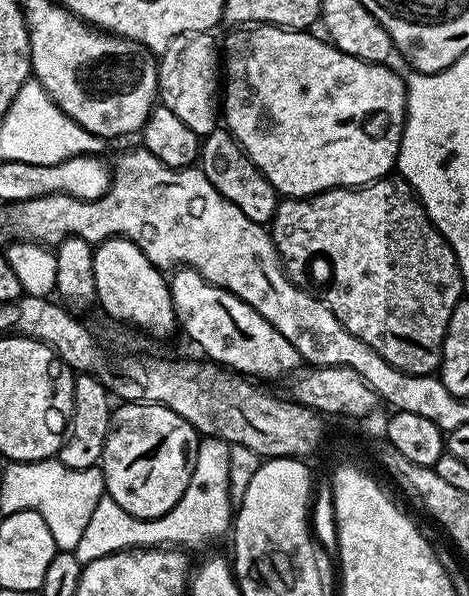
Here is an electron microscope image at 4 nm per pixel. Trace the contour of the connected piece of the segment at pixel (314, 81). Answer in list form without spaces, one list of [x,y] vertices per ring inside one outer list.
[[[274,24],[260,26],[237,26],[225,36],[223,40],[223,124],[240,144],[241,149],[255,162],[255,166],[265,175],[267,182],[282,197],[300,198],[314,196],[325,192],[329,188],[360,188],[362,184],[372,184],[375,180],[382,180],[384,176],[394,171],[401,135],[405,129],[405,107],[407,94],[405,93],[406,81],[401,80],[397,72],[389,69],[388,63],[372,64],[363,62],[359,58],[351,58],[351,54],[343,54],[328,39],[320,35],[312,36],[309,30],[294,30],[291,28],[277,28]]]

